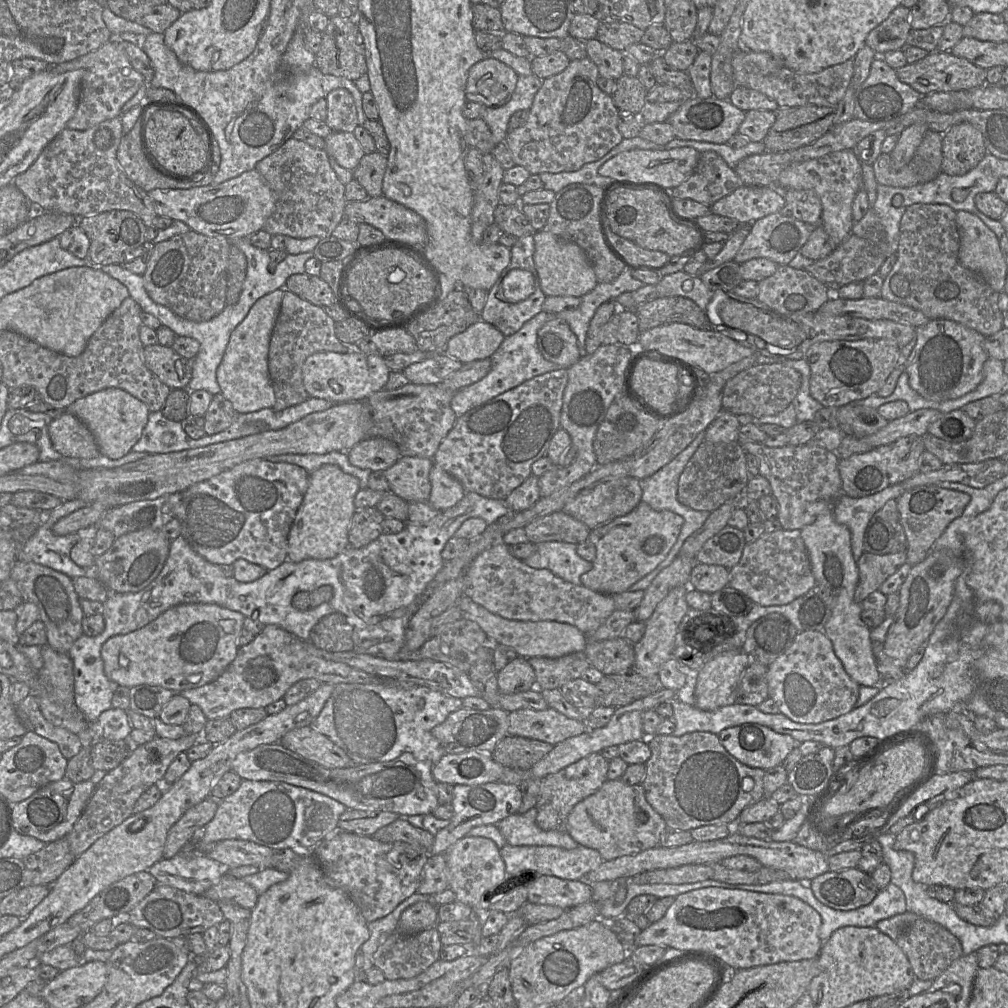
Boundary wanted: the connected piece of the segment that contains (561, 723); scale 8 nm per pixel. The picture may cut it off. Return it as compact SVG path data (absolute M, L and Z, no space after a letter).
M553 708L519 709L508 714L508 735L556 745L587 730L584 721L571 719Z

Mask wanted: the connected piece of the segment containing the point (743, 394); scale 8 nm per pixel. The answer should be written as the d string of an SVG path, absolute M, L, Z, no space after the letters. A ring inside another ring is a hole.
M783 363L756 364L728 380L722 389L722 407L735 415L749 414L754 418L775 415L785 410L797 396L801 374Z

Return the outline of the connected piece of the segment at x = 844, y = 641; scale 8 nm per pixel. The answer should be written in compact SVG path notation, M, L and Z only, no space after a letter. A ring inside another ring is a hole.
M830 511L802 528L800 534L807 548L816 582L829 593L832 600L832 613L824 627L824 634L831 640L835 654L856 683L860 686L880 686L881 689L882 676L872 650L871 629L861 619L863 608L855 600L859 571L852 554L848 527L837 523L834 511Z

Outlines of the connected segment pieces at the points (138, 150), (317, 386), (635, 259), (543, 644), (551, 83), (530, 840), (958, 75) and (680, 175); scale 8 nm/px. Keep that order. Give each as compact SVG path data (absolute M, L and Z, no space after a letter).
M140 123L121 138L117 149L117 162L125 175L146 192L154 189L186 189L197 186L197 181L183 182L150 164L148 150L141 145Z
M352 350L346 353L317 352L310 355L302 366L303 383L309 396L334 404L365 401L371 394L385 388L390 372L385 357Z
M607 217L601 221L601 225L607 243L626 264L655 267L664 267L670 264L670 258L664 252L644 249L632 241L615 234L609 226Z
M463 594L456 604L462 611L463 617L476 622L494 644L511 647L518 656L526 659L532 657L559 658L571 653L584 652L588 641L588 637L584 633L567 623L506 619L491 613Z
M585 57L570 61L565 70L543 80L528 110L527 120L520 127L508 130L503 141L516 165L525 168L531 175L577 171L587 163L598 161L621 143L624 138L617 128L620 111L611 96L597 86L598 77L597 66Z
M535 807L520 814L515 813L495 825L511 846L556 846L575 849L579 844L566 831L544 831L536 823Z
M935 51L925 58L912 64L906 64L896 70L897 76L922 96L935 92L956 92L960 90L975 89L987 84L986 71L975 66L964 58L958 58L951 52Z
M681 147L669 150L632 149L621 152L606 161L598 170L599 175L613 180L638 183L656 183L665 189L672 189L687 180L693 173L699 152L694 148Z

